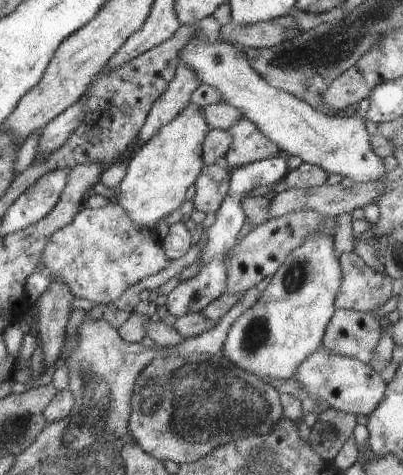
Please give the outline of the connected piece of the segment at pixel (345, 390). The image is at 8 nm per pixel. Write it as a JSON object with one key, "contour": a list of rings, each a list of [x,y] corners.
{"contour":[[[323,346],[299,364],[294,379],[312,399],[326,402],[328,407],[358,415],[370,415],[384,399],[386,382],[372,366],[348,356],[333,355]]]}

